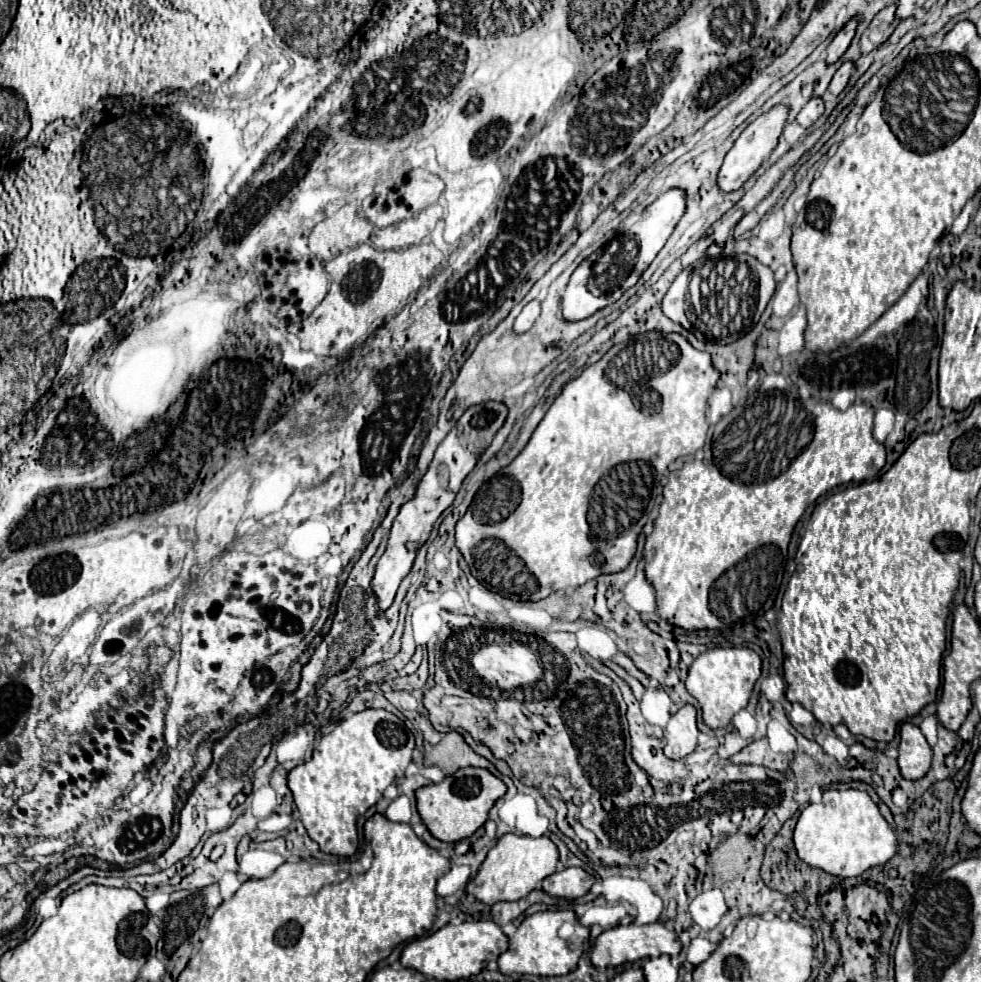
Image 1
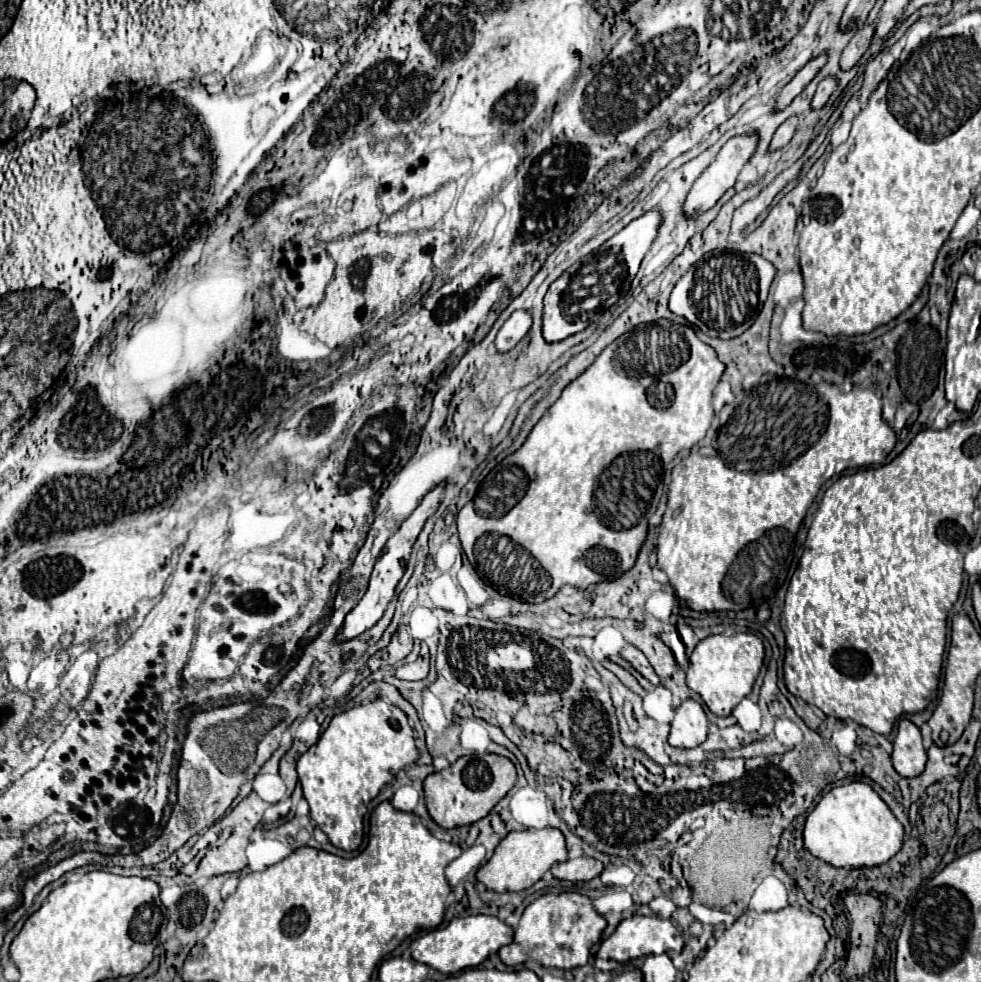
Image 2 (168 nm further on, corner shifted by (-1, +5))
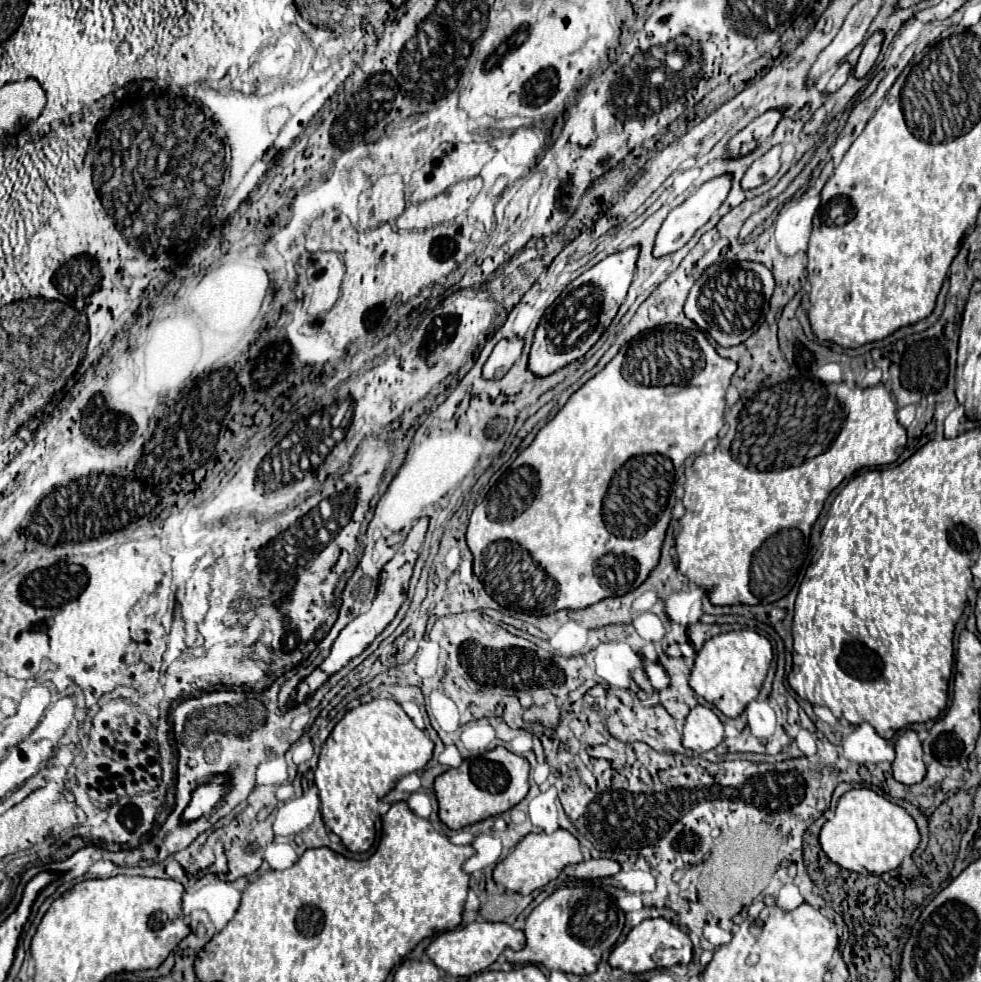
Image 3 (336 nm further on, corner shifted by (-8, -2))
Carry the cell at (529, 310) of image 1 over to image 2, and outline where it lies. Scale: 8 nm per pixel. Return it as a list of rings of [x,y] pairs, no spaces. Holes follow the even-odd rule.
[[[514,311],[510,315],[510,319],[500,327],[496,339],[494,339],[494,347],[498,353],[506,353],[510,349],[514,349],[518,345],[518,341],[528,333],[532,325],[532,317],[526,311]]]

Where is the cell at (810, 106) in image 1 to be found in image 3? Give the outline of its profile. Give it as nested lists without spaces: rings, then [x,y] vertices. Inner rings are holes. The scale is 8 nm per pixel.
[[[781,144],[773,146],[767,154],[763,154],[759,160],[755,160],[751,164],[751,168],[747,170],[747,174],[743,176],[741,180],[741,186],[743,190],[749,190],[749,188],[755,188],[755,186],[761,186],[763,182],[767,182],[769,178],[773,178],[781,166]]]

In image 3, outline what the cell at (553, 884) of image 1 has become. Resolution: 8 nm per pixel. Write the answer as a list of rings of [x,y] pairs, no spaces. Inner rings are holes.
[[[597,858],[597,860],[589,860],[589,862],[581,862],[581,864],[571,864],[565,868],[565,872],[567,872],[567,876],[573,876],[573,878],[595,880],[595,878],[615,876],[619,872],[619,864],[615,860]]]

